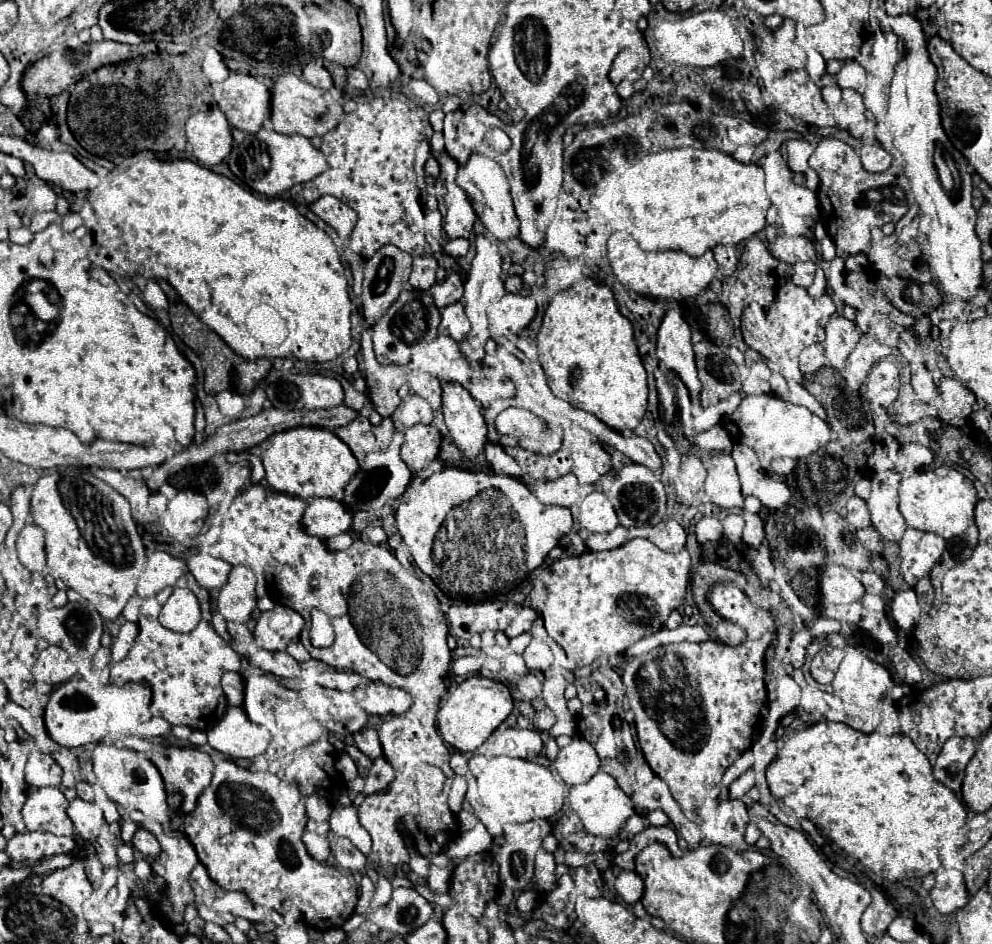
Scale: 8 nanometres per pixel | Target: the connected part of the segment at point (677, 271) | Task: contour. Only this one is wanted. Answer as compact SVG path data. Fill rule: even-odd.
M614 232L608 240L608 262L614 276L628 288L660 298L688 298L696 296L716 274L716 262L712 250L702 256L690 256L684 250L640 250L640 244L628 232Z

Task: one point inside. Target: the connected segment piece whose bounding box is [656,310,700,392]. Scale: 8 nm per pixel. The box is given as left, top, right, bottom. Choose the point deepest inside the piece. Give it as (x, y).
(673, 345)

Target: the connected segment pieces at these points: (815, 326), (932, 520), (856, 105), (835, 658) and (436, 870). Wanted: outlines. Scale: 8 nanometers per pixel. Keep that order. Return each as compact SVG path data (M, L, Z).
M788 282L784 286L778 286L774 290L774 304L772 304L772 326L766 332L766 338L772 346L774 352L774 362L780 368L780 374L786 378L788 386L790 386L790 396L788 400L792 404L798 406L806 406L808 410L812 410L818 418L826 420L826 412L824 408L802 388L804 382L804 374L798 368L798 354L808 348L814 342L822 342L824 340L824 326L830 320L830 316L836 312L836 302L832 300L832 296L828 292L824 292L822 296L814 298L808 294L806 288L796 286L794 282Z
M948 466L936 470L920 470L900 482L900 512L910 528L940 534L942 538L960 536L972 522L972 512L976 504L976 494L970 480Z
M844 90L846 96L846 108L844 112L836 112L836 120L840 124L840 128L848 128L856 122L860 122L864 118L864 100L856 90Z
M824 646L812 660L810 660L810 676L818 684L830 684L836 676L836 670L840 668L840 662L844 660L844 650L834 646Z
M430 864L426 880L428 880L428 886L430 886L432 890L446 892L446 884L448 884L448 868L440 868L440 866Z

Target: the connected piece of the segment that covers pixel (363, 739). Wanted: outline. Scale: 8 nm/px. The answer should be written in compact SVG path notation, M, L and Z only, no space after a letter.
M358 730L354 734L354 746L370 760L376 760L378 756L382 756L382 744L374 730Z

